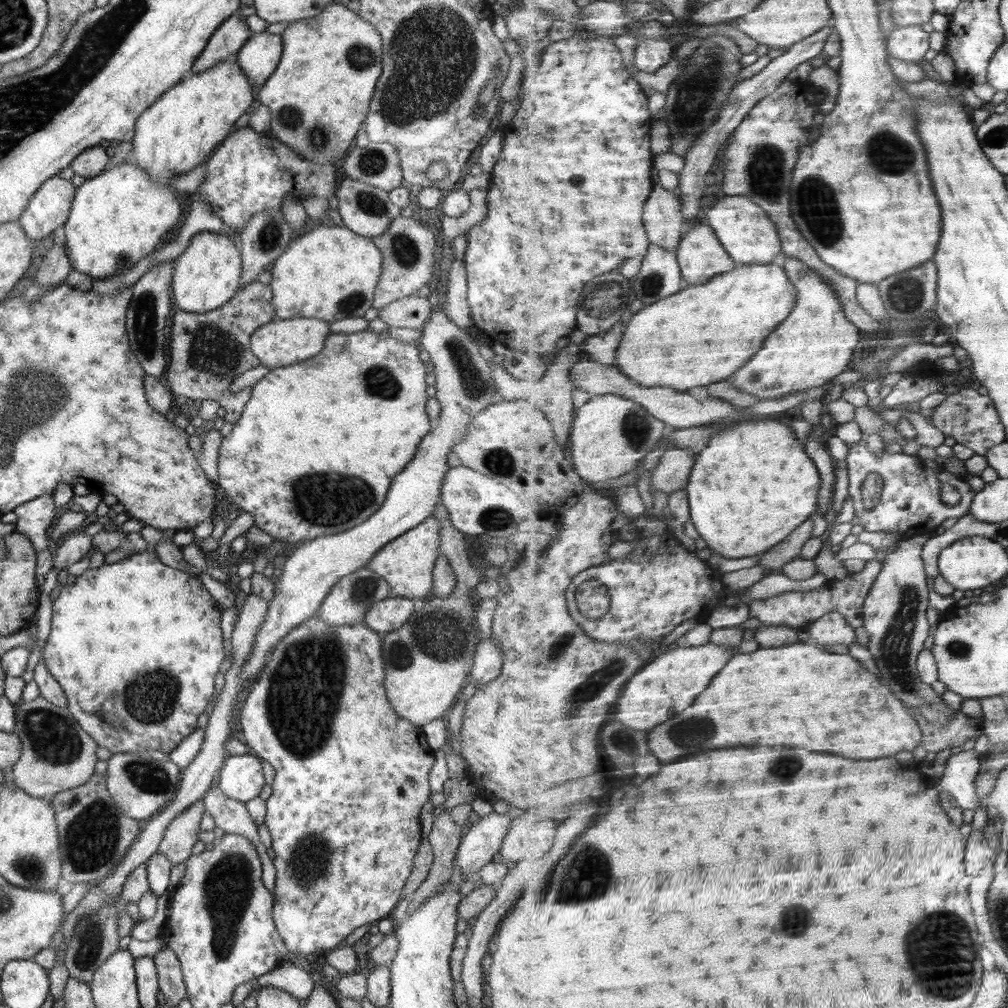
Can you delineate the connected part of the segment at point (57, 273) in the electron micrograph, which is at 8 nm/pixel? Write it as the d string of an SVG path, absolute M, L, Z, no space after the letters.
M55 244L46 253L38 272L36 272L36 276L34 276L34 282L37 282L42 287L50 288L63 283L72 271L72 263L67 257L65 244Z

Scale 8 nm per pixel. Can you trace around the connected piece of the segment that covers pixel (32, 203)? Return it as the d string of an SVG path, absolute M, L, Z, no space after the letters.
M53 176L38 187L16 222L32 241L46 238L68 220L74 194L70 180Z

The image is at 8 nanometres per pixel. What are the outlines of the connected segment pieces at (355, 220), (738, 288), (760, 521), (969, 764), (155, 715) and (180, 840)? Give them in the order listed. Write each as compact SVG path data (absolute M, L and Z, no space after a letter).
M348 177L342 180L334 199L338 202L336 209L340 212L344 226L364 238L380 236L390 222L400 216L401 209L389 200L388 192Z
M740 264L736 270L715 276L700 286L691 285L682 292L652 304L633 316L625 335L616 365L638 384L672 386L682 392L722 382L744 368L760 350L767 338L792 314L798 304L799 289L790 280L787 269L776 264Z
M752 418L750 421L744 421L738 426L726 428L720 434L716 434L718 438L712 440L712 444L700 454L700 460L696 464L696 472L692 474L692 484L690 484L690 500L692 500L692 518L702 534L704 540L710 542L710 546L714 550L718 550L720 554L728 556L728 558L746 558L746 556L758 556L762 552L768 552L770 548L782 544L798 526L802 526L814 512L821 510L819 502L821 502L821 490L823 490L823 476L819 471L819 466L816 466L816 461L811 457L809 452L806 452L806 444L802 444L796 438L796 432L782 422L767 418Z
M976 749L955 751L936 787L950 796L956 805L979 810L983 800L977 778L983 770L984 757Z
M150 548L140 554L132 552L125 560L115 564L103 564L100 568L89 568L76 578L74 584L66 584L52 606L52 628L43 649L43 659L49 670L48 673L60 684L68 701L66 707L77 720L77 723L98 744L107 748L113 754L138 753L147 750L170 752L184 738L190 736L196 727L200 714L207 712L214 698L216 674L225 658L221 631L222 608L215 603L198 576L168 567L162 564L157 554Z
M198 801L183 810L164 831L162 842L157 852L164 855L176 866L191 855L200 833L200 822L204 816L204 805Z

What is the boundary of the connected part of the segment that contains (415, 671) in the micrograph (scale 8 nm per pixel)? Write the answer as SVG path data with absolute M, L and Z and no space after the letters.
M441 501L432 514L441 526L439 553L448 558L453 569L454 592L447 597L431 594L429 597L413 599L414 614L400 629L382 635L382 656L384 658L384 692L391 707L397 715L404 717L416 726L424 726L428 722L436 721L447 713L453 706L453 700L462 690L462 684L469 680L470 671L474 664L477 644L481 640L479 630L475 624L475 612L478 600L475 597L475 587L482 580L482 573L471 564L464 533L452 526L449 514Z

